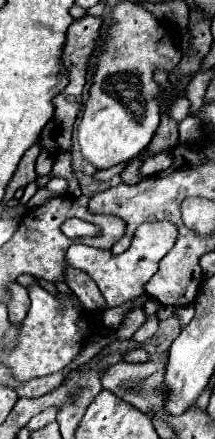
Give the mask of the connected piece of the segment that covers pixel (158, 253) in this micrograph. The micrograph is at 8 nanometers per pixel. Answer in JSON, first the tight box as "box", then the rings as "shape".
{"box":[66,222,172,306],"shape":[[[148,222],[136,228],[130,248],[120,256],[112,256],[110,250],[98,250],[84,244],[74,244],[67,250],[66,255],[73,255],[73,261],[78,261],[78,269],[84,270],[88,276],[94,276],[94,282],[104,294],[108,306],[122,306],[144,294],[144,284],[158,272],[158,264],[168,254],[170,248],[172,248],[172,224]]]}

